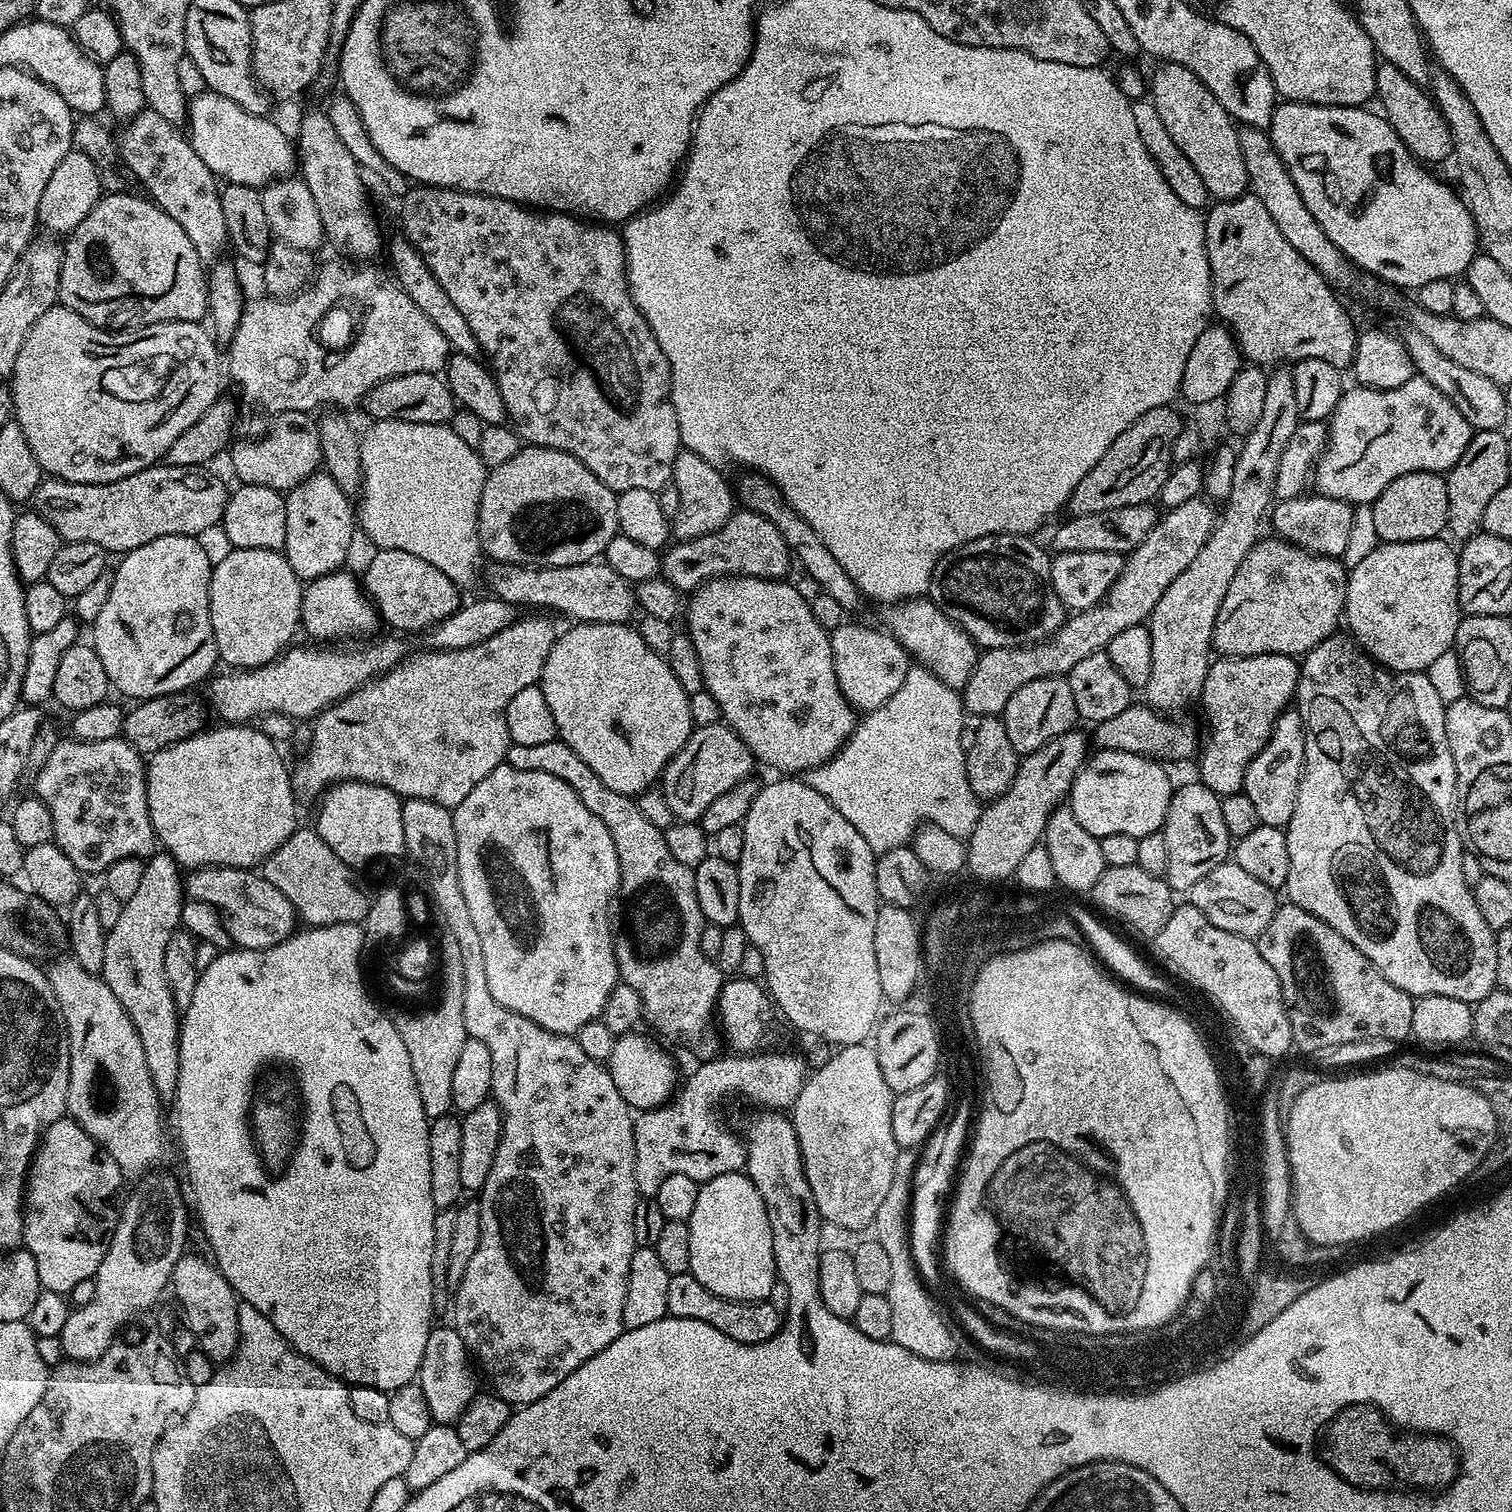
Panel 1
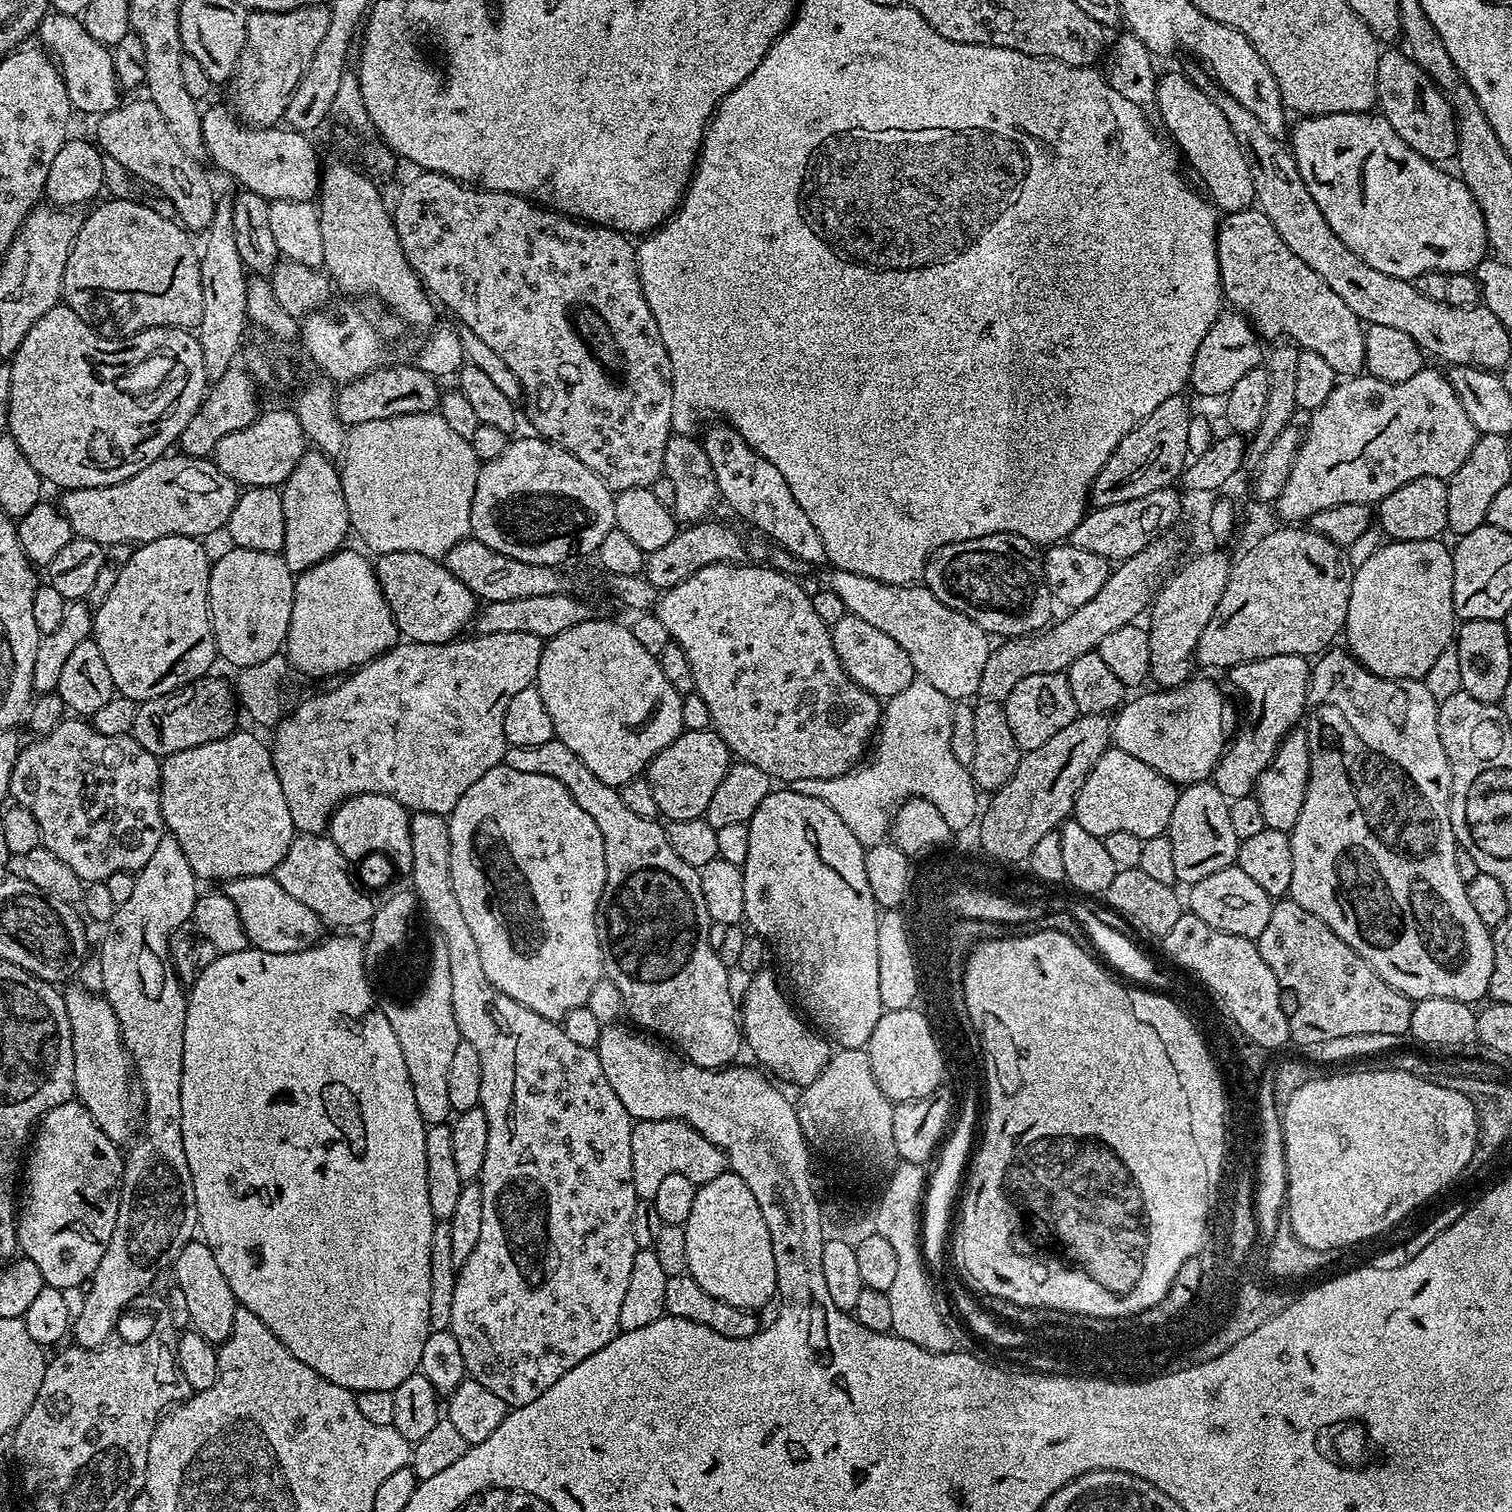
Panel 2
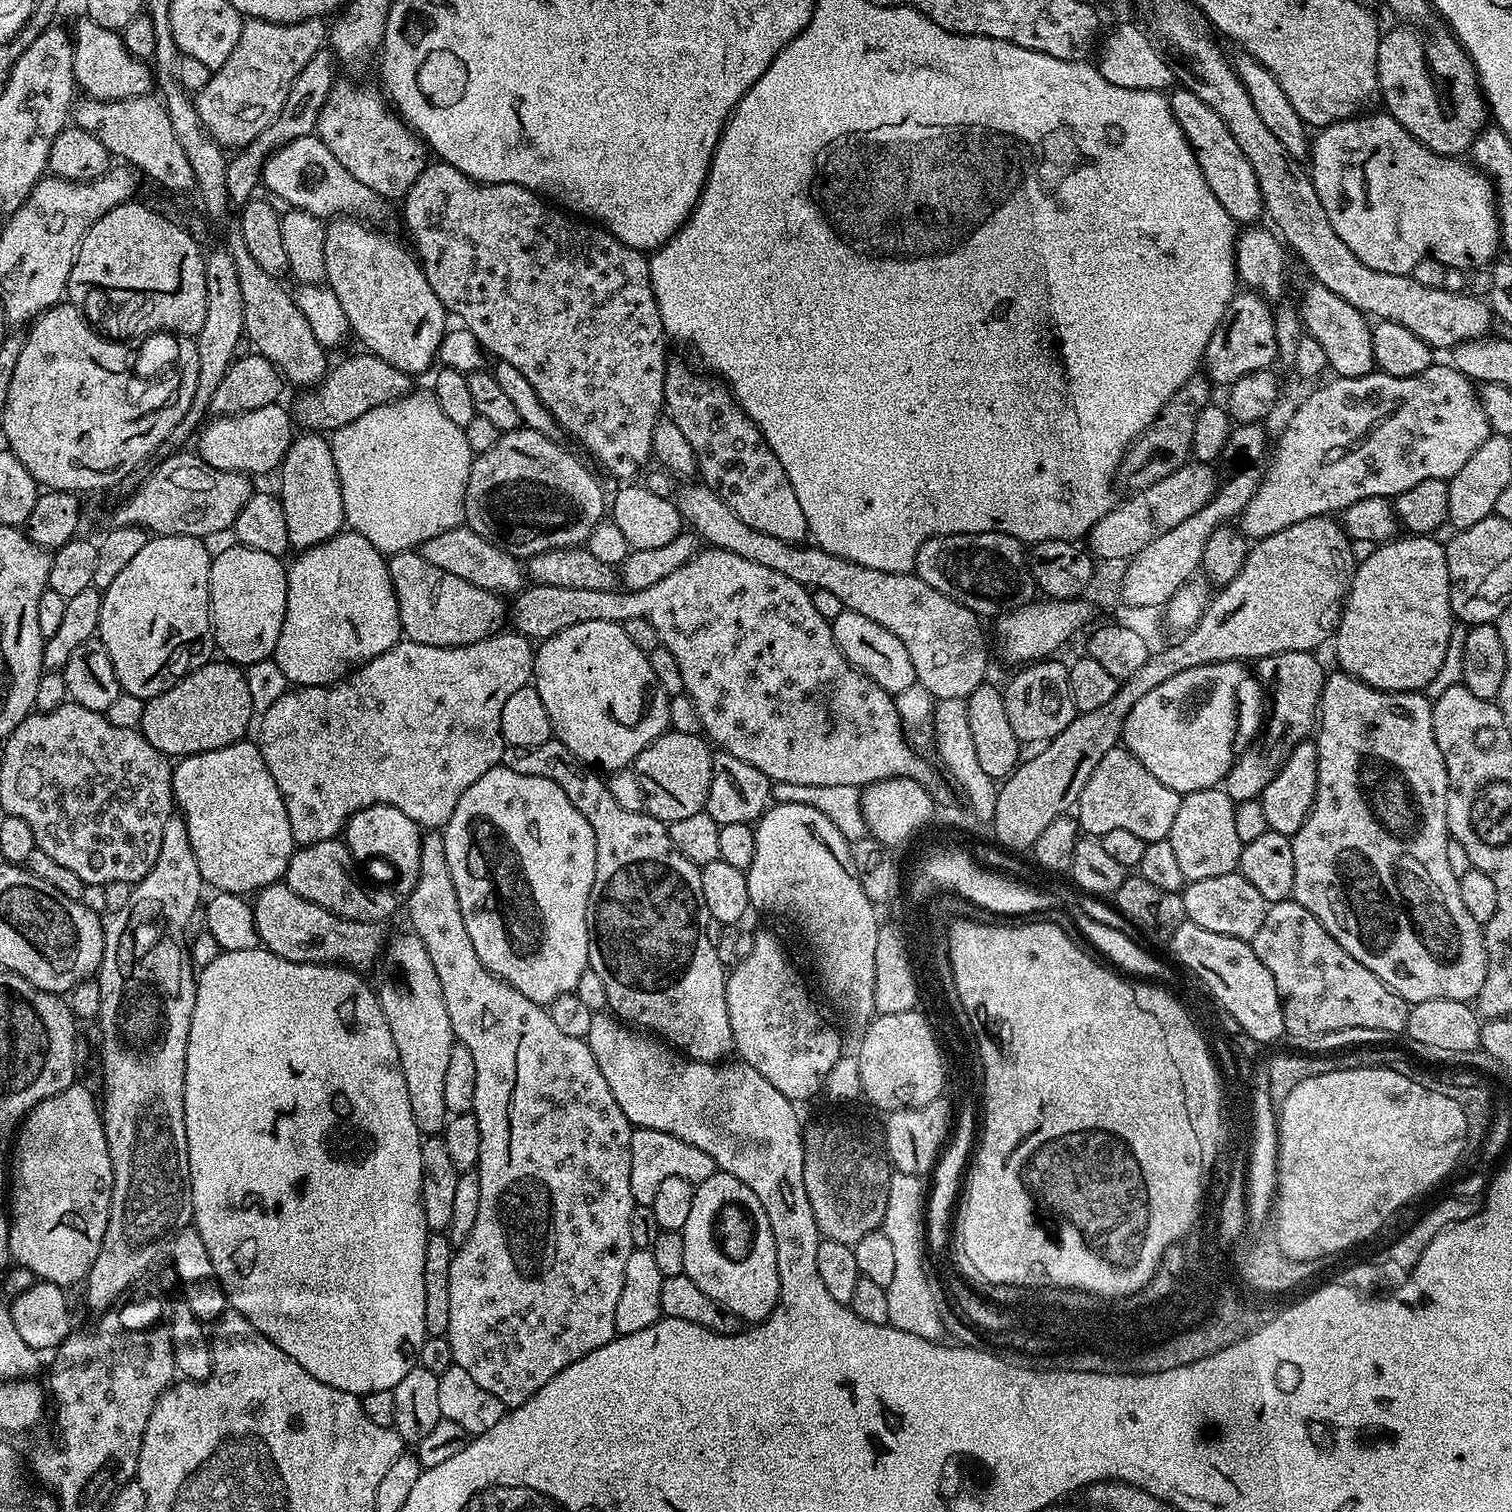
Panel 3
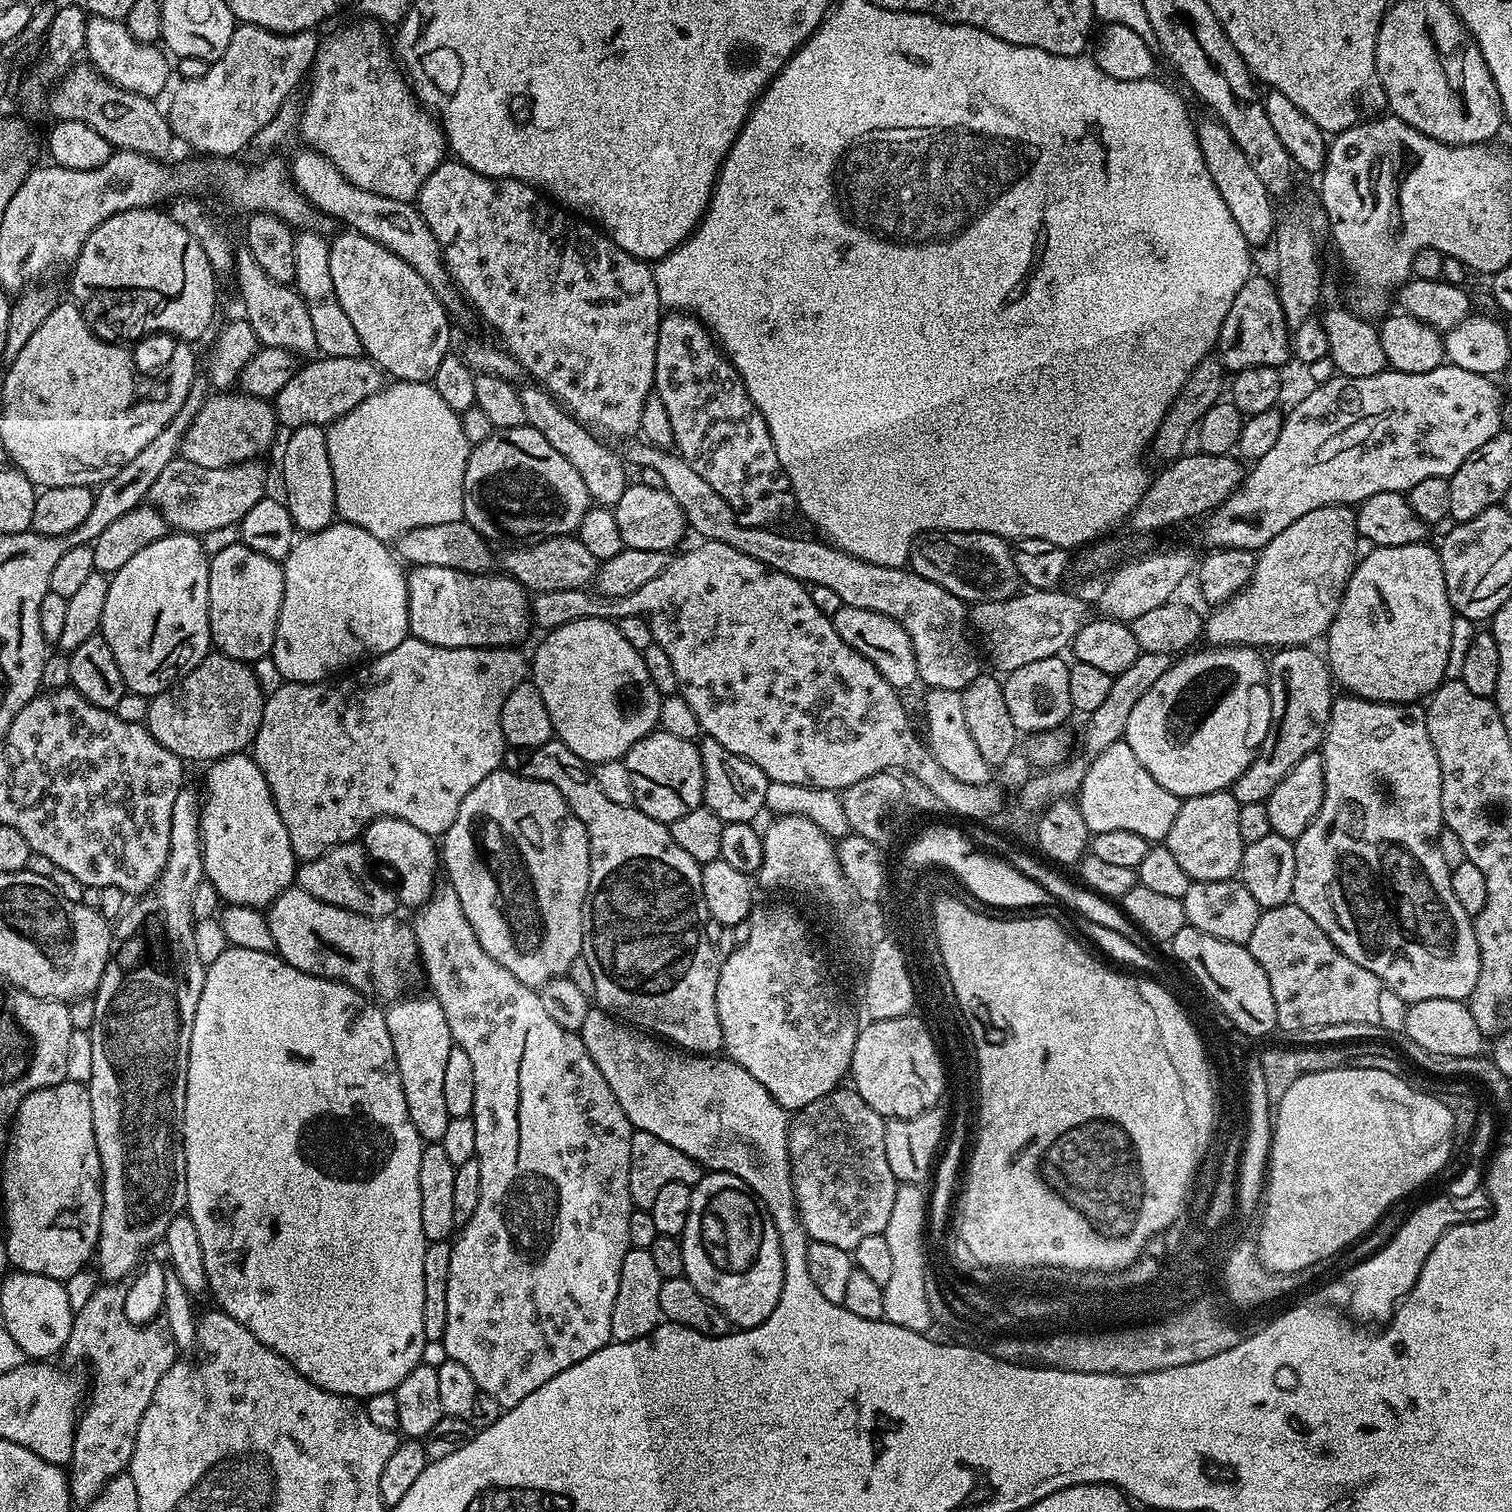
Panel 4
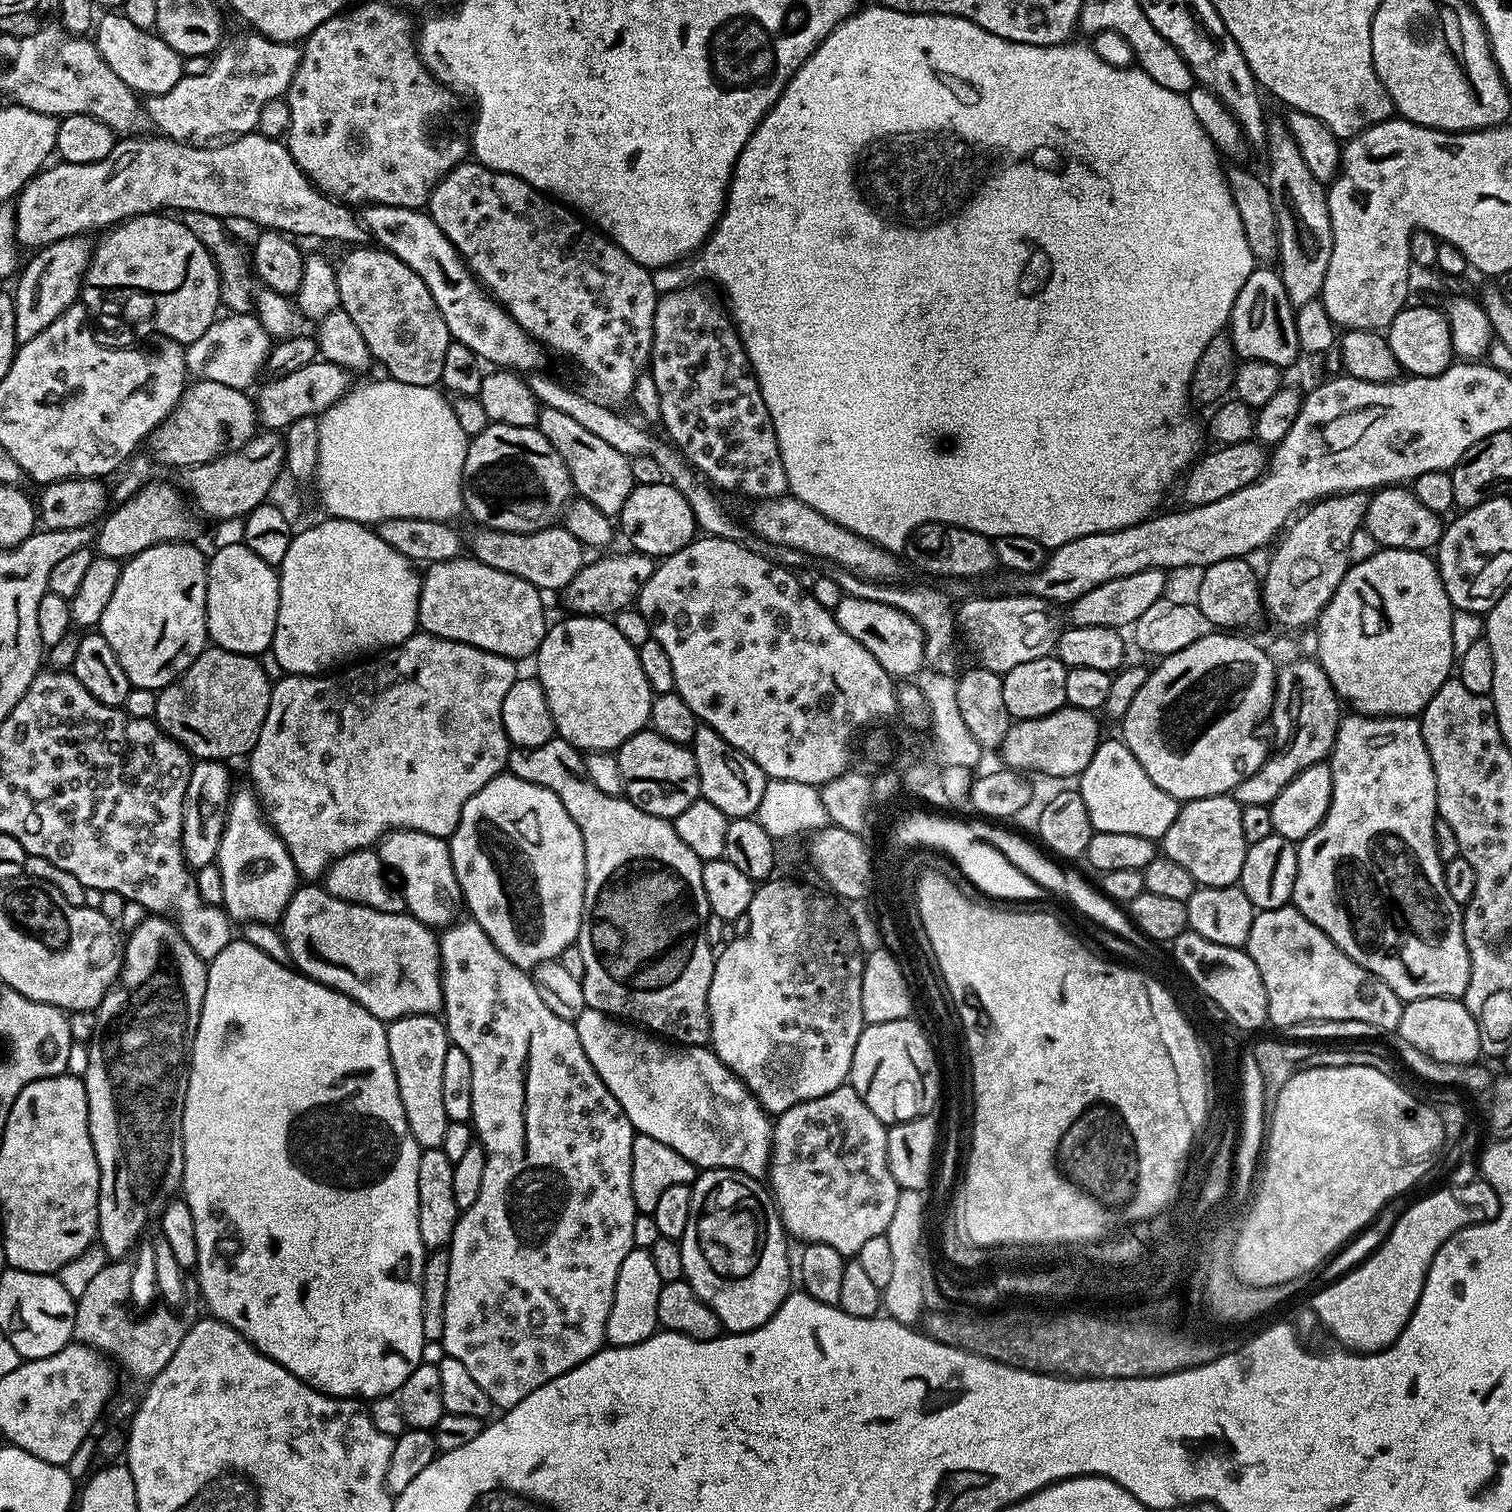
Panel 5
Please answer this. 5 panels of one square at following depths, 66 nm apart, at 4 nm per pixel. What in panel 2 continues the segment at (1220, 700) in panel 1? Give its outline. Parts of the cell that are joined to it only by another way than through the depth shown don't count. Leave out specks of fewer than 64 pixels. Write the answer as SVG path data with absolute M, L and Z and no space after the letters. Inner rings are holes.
M1302 656L1266 657L1248 664L1239 664L1231 669L1230 675L1236 680L1249 680L1249 698L1261 699L1260 713L1231 737L1222 758L1216 763L1216 771L1210 777L1216 789L1229 800L1233 800L1255 793L1258 778L1264 773L1266 766L1270 766L1274 754L1280 749L1280 743L1305 719L1310 664ZM1259 680L1268 680L1264 692L1260 689Z

